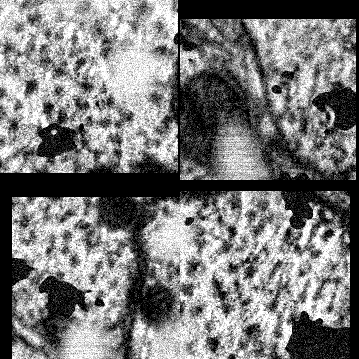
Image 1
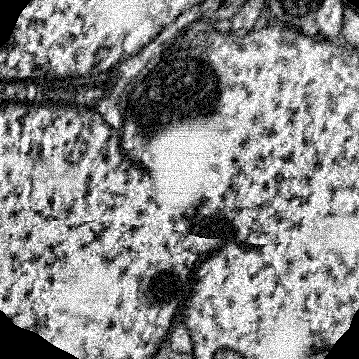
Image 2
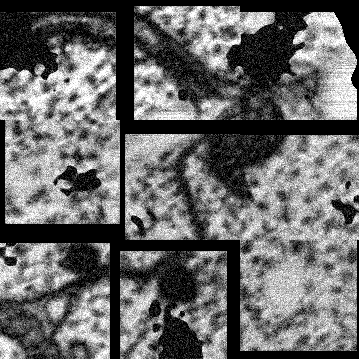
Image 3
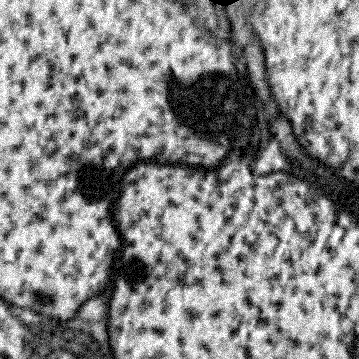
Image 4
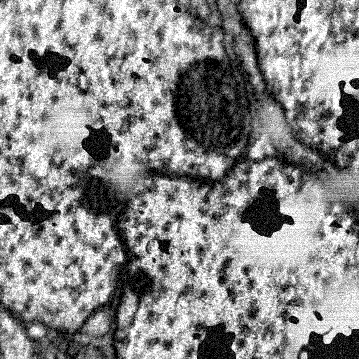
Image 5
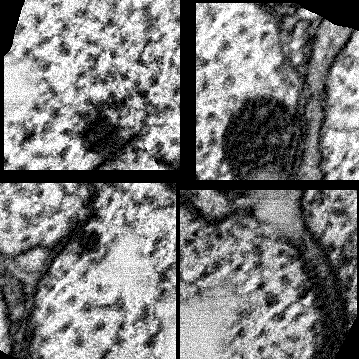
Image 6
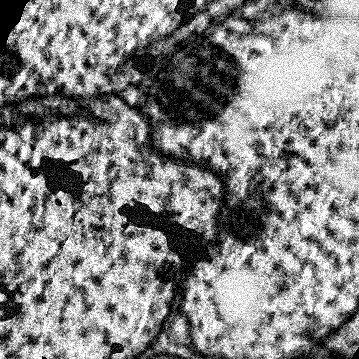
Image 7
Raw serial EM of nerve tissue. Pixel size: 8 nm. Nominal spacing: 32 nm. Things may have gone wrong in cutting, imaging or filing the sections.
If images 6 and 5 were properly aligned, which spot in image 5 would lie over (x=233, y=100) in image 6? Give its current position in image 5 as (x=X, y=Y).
(x=166, y=79)

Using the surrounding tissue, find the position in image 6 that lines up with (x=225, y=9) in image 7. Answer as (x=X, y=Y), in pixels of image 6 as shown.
(x=310, y=79)

